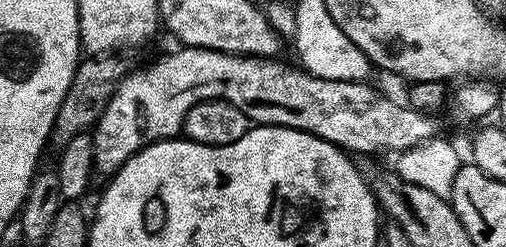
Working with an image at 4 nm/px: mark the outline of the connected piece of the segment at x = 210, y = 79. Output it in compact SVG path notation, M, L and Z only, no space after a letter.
M194 46L176 49L162 58L155 59L150 66L145 66L142 70L134 69L126 74L115 88L107 108L103 108L103 116L99 116L97 125L91 131L93 165L98 175L111 176L144 146L178 137L185 129L187 112L191 112L195 104L210 102L216 98L221 102L235 104L235 108L239 108L239 112L243 112L243 116L247 116L250 123L306 130L308 134L319 136L353 156L377 154L380 150L410 150L438 137L439 134L437 122L433 119L436 117L432 113L415 110L408 104L400 106L399 103L384 98L379 91L372 90L368 81L323 80L319 76L309 74L304 68L288 66L277 58L254 58Z

